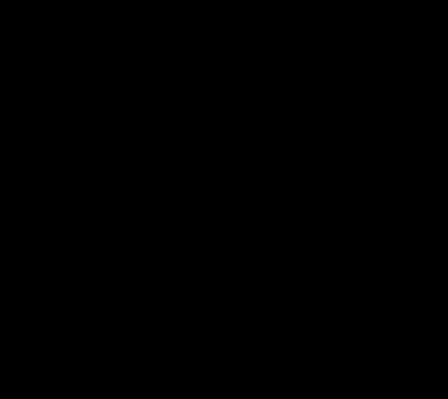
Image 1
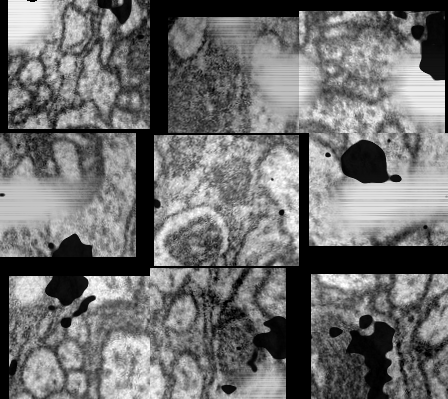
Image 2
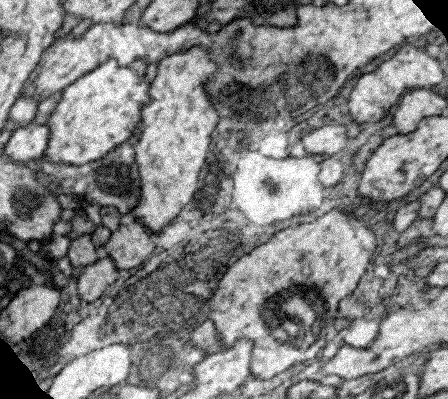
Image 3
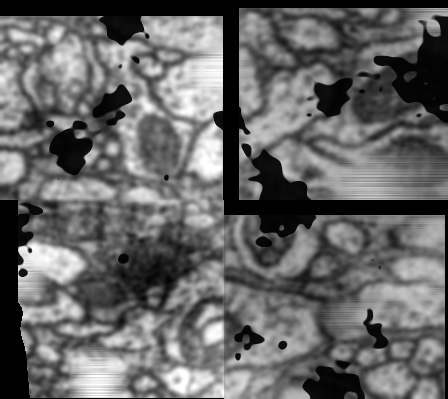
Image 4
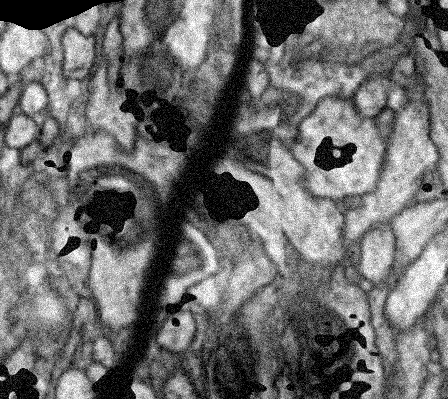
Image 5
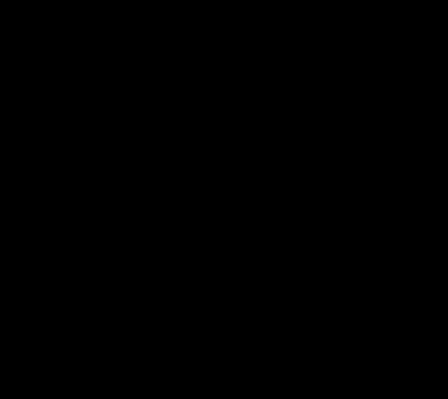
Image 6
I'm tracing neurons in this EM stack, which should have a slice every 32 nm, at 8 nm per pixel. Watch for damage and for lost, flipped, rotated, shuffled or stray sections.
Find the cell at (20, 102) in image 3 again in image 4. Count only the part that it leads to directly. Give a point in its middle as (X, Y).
(154, 139)

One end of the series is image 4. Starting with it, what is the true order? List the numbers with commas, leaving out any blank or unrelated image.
4, 2, 5, 3

